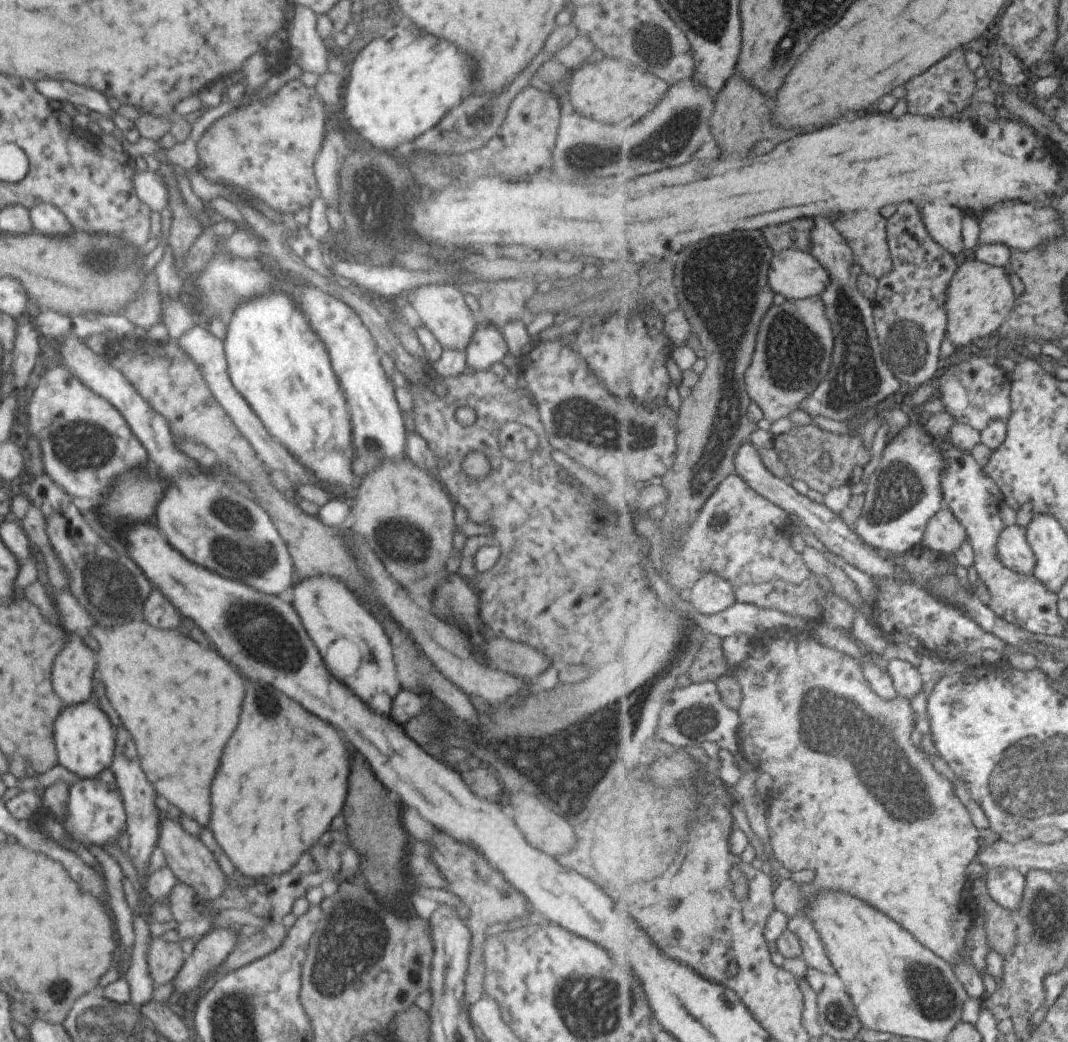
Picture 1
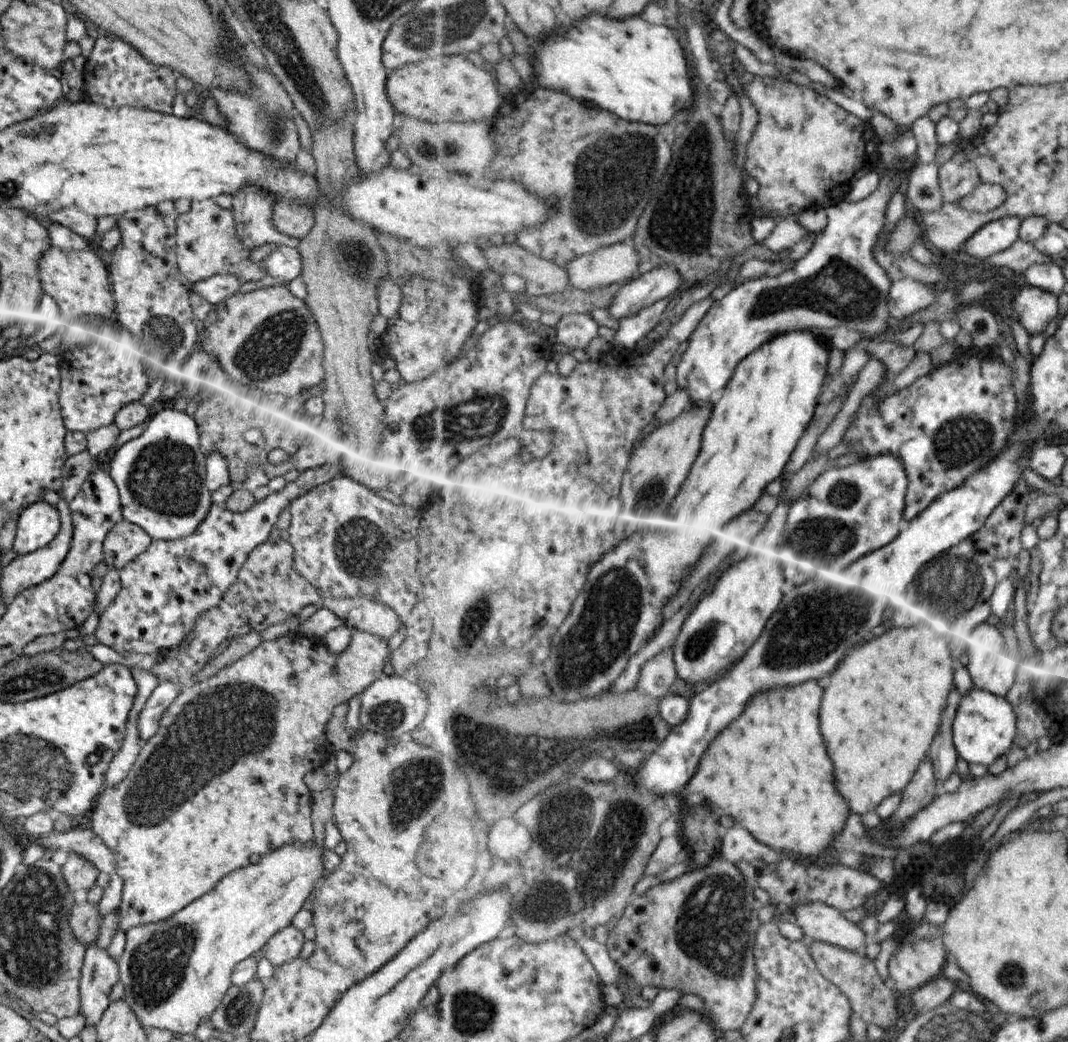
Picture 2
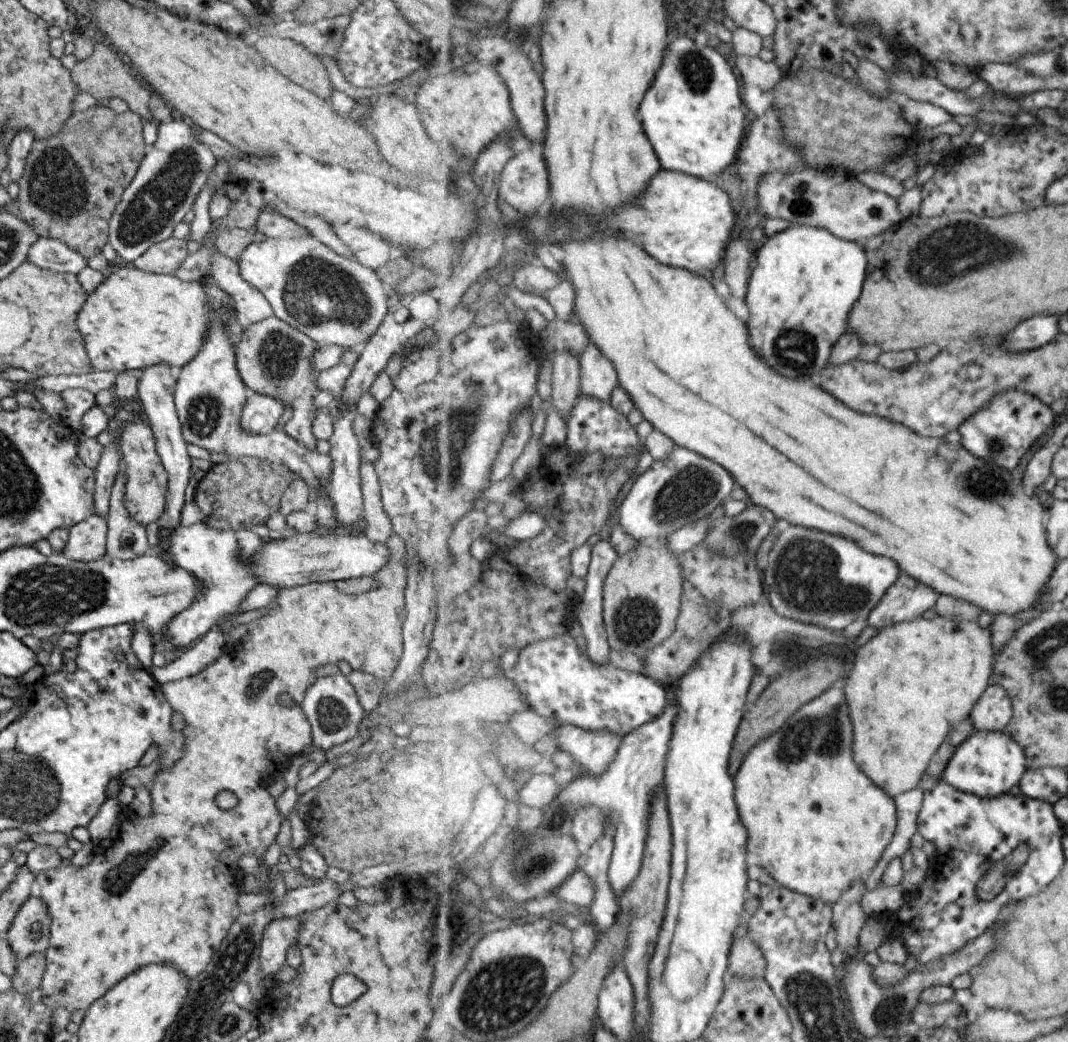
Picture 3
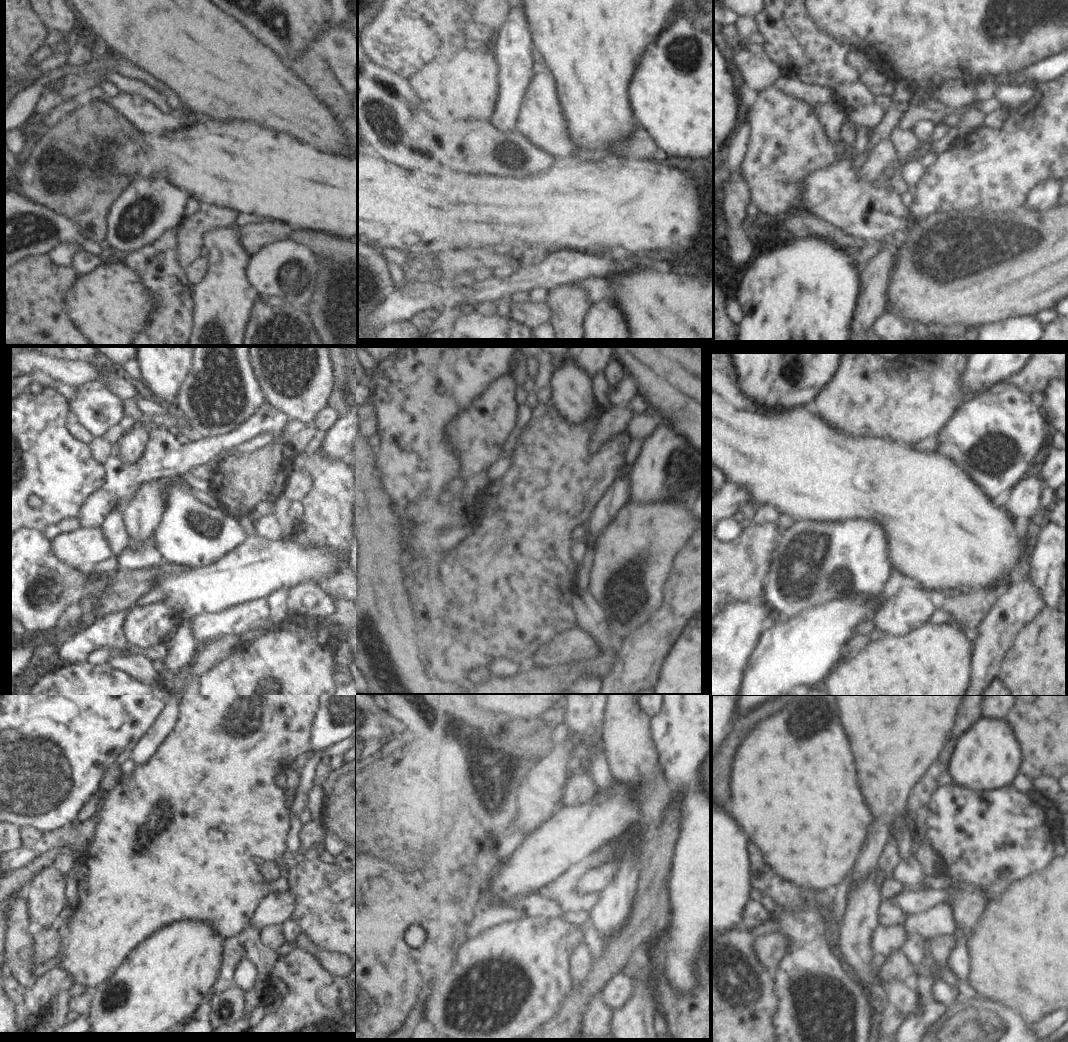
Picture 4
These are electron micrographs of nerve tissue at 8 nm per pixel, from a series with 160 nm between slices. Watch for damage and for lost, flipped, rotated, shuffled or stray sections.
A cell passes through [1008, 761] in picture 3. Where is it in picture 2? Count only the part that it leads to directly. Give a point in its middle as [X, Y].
[986, 726]

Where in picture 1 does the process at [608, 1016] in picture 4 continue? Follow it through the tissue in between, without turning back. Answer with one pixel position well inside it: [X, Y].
[482, 891]

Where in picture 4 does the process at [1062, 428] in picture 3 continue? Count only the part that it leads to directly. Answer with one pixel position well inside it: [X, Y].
[1026, 500]

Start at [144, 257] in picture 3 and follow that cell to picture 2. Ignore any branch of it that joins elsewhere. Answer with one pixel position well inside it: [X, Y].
[207, 245]

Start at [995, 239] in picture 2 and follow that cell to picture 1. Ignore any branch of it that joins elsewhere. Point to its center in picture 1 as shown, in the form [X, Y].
[45, 221]

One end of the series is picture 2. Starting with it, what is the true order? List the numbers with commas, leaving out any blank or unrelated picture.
2, 1, 4, 3

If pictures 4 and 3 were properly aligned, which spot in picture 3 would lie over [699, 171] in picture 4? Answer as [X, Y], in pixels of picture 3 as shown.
[696, 181]

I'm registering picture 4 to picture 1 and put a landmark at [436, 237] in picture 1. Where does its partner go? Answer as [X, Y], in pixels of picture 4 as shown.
[634, 227]

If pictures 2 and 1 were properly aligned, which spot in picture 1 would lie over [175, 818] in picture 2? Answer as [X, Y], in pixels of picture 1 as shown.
[896, 817]

